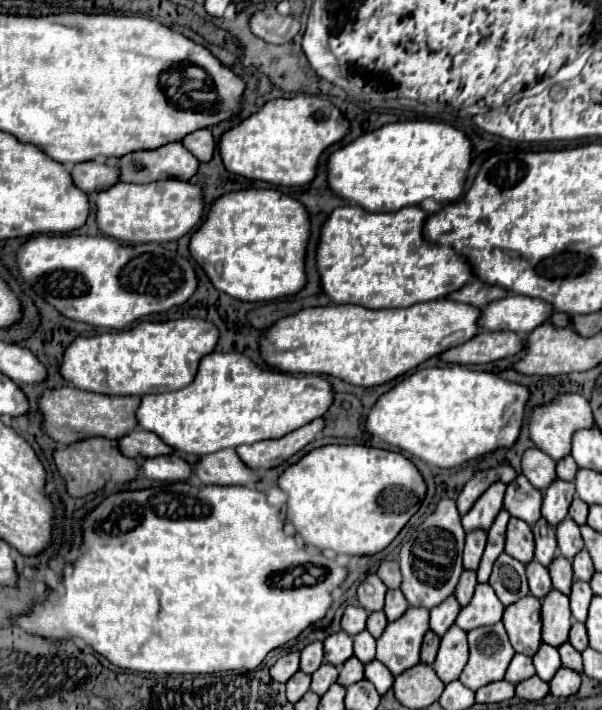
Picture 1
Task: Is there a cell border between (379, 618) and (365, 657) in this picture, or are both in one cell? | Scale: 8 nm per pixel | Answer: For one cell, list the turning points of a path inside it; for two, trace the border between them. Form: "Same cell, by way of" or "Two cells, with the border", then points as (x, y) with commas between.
Two cells, with the border (366, 630), (368, 630), (370, 632), (370, 635), (372, 635), (372, 637), (375, 637), (377, 640)

